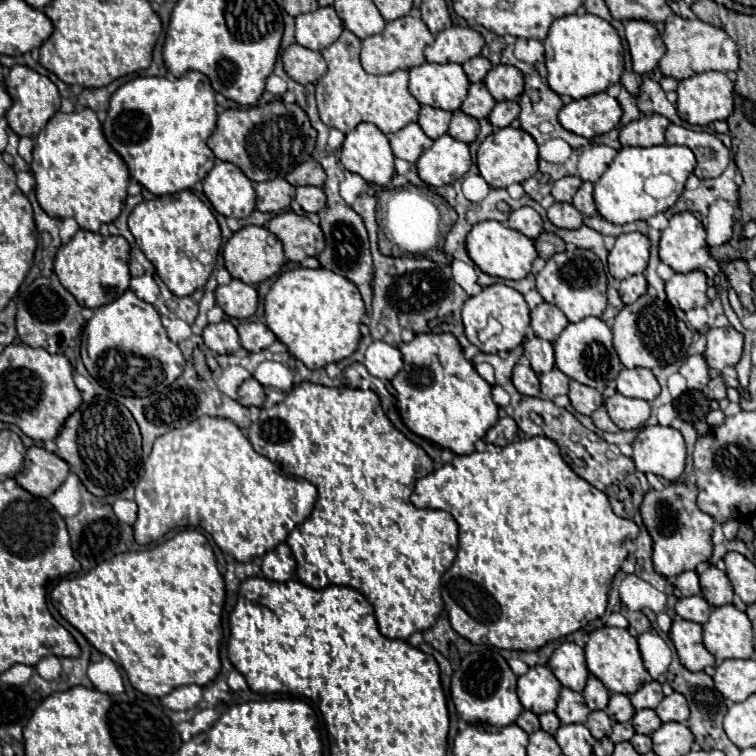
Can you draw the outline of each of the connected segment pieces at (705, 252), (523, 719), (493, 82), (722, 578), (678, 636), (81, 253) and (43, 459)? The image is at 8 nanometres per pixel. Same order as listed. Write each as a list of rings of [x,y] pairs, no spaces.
[[[678,212],[670,218],[660,238],[660,260],[676,272],[702,270],[710,258],[706,230],[692,212]]]
[[[524,710],[524,712],[518,716],[516,724],[518,724],[518,726],[524,730],[524,732],[528,732],[528,734],[532,734],[532,732],[536,732],[536,730],[540,728],[538,716],[536,716],[534,712],[530,712],[530,710]]]
[[[500,64],[486,74],[484,84],[496,102],[518,100],[524,90],[524,74],[516,66]]]
[[[710,566],[700,574],[700,586],[702,586],[702,596],[708,600],[710,606],[724,606],[732,602],[734,596],[732,584],[726,572],[718,570],[716,566]]]
[[[674,616],[674,624],[670,630],[670,638],[676,646],[680,662],[692,670],[700,672],[706,666],[714,666],[716,658],[702,644],[702,626],[696,622],[688,622],[680,616]]]
[[[78,230],[76,236],[64,244],[54,260],[54,272],[62,286],[86,308],[98,308],[120,298],[130,284],[128,270],[130,246],[122,236],[102,236],[100,232]]]
[[[32,446],[26,450],[24,466],[16,474],[16,482],[34,496],[48,498],[70,474],[70,464],[54,452]]]

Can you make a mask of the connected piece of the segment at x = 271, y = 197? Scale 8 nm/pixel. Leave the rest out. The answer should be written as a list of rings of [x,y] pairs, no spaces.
[[[274,178],[268,182],[258,182],[256,186],[256,208],[260,212],[270,212],[270,214],[278,214],[280,210],[288,208],[296,188],[292,184],[288,184],[284,178]]]

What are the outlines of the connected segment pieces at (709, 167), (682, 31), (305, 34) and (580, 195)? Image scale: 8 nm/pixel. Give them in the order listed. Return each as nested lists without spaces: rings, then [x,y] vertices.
[[[670,124],[666,130],[666,142],[688,146],[694,152],[698,160],[694,174],[698,178],[718,178],[730,162],[730,150],[722,140],[708,132],[694,132],[690,128]]]
[[[672,16],[666,22],[666,30],[662,34],[662,40],[666,44],[666,54],[660,60],[660,72],[664,76],[672,76],[676,80],[690,78],[694,74],[702,74],[708,70],[718,72],[730,72],[738,70],[738,50],[736,42],[730,40],[730,36],[716,26],[710,26],[702,20],[684,20],[680,16]]]
[[[332,6],[296,16],[296,42],[310,50],[324,50],[342,34],[344,26]]]
[[[584,182],[580,186],[580,190],[574,194],[572,204],[584,214],[584,216],[592,216],[596,212],[596,204],[592,198],[592,182]]]

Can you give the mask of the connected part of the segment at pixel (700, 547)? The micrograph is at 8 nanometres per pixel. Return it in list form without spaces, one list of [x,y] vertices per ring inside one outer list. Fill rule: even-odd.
[[[670,482],[662,490],[650,488],[642,502],[642,520],[654,542],[654,568],[666,578],[674,578],[686,570],[694,570],[700,562],[712,556],[712,526],[714,520],[696,506],[698,488],[686,482]]]

